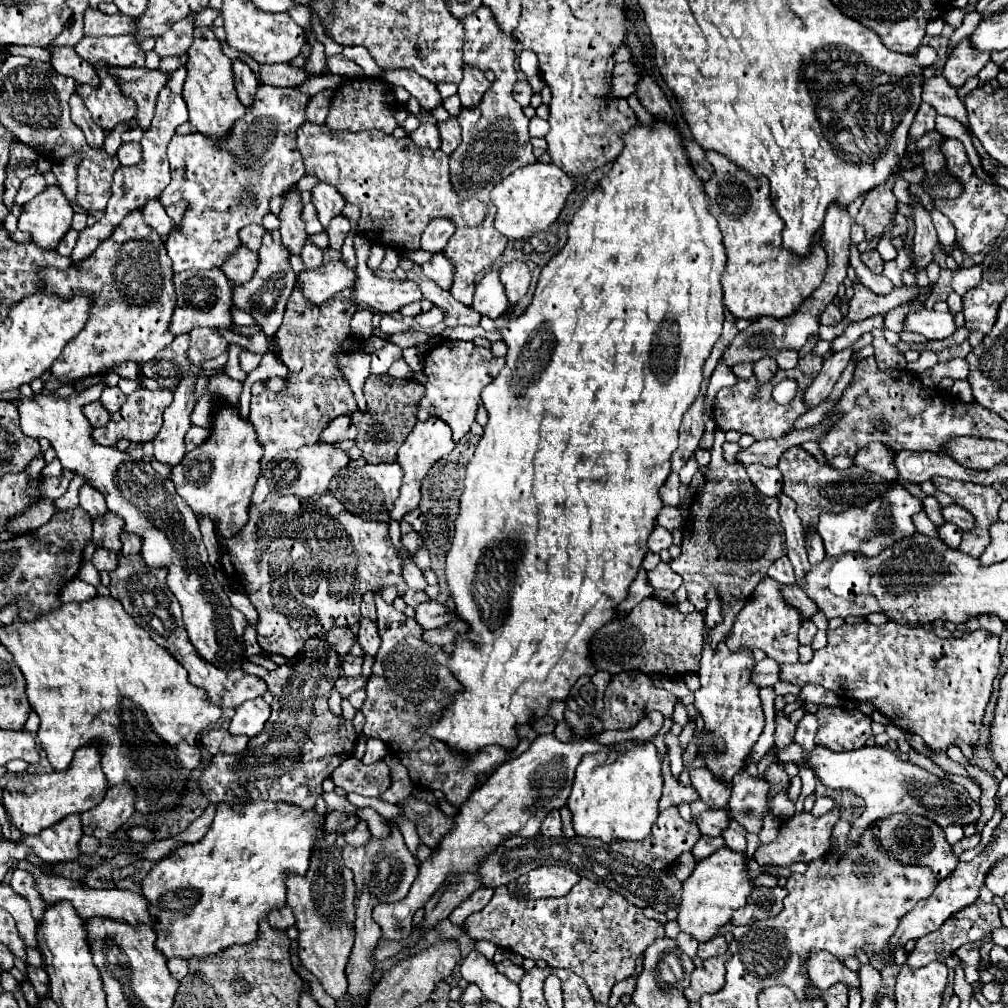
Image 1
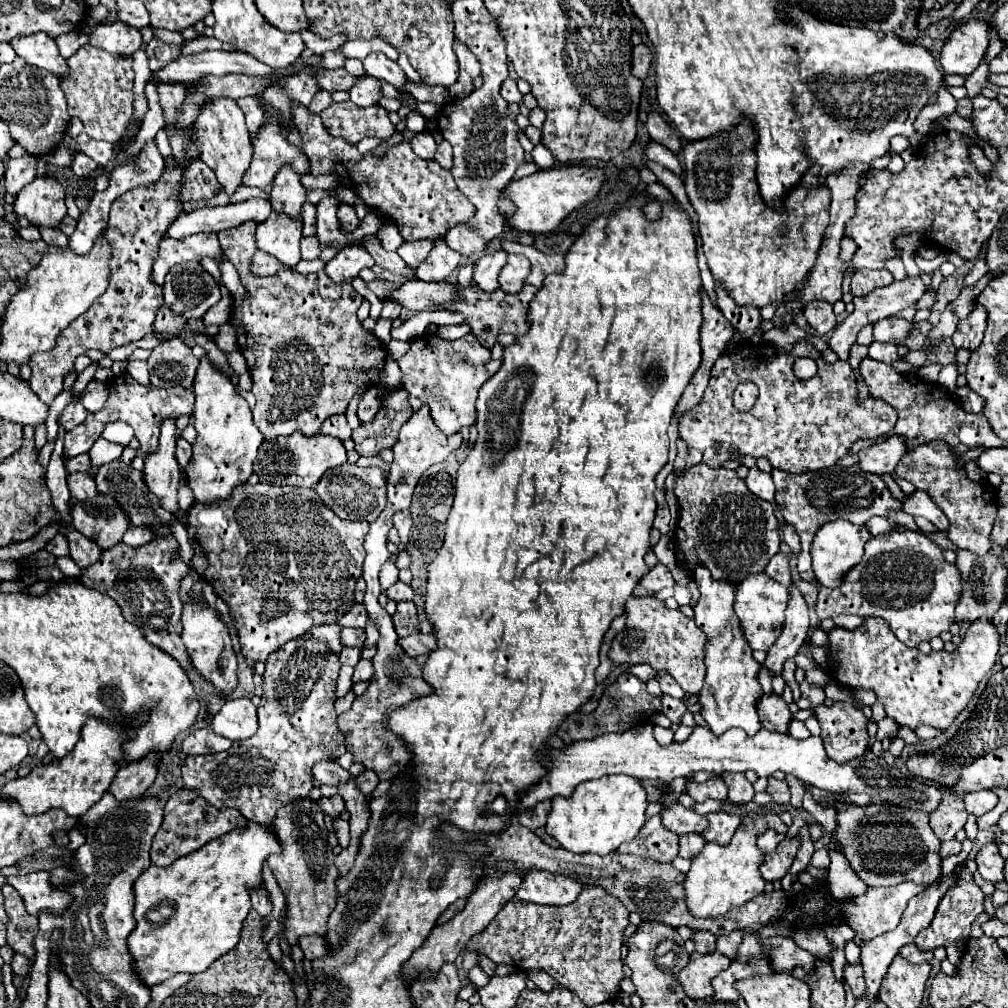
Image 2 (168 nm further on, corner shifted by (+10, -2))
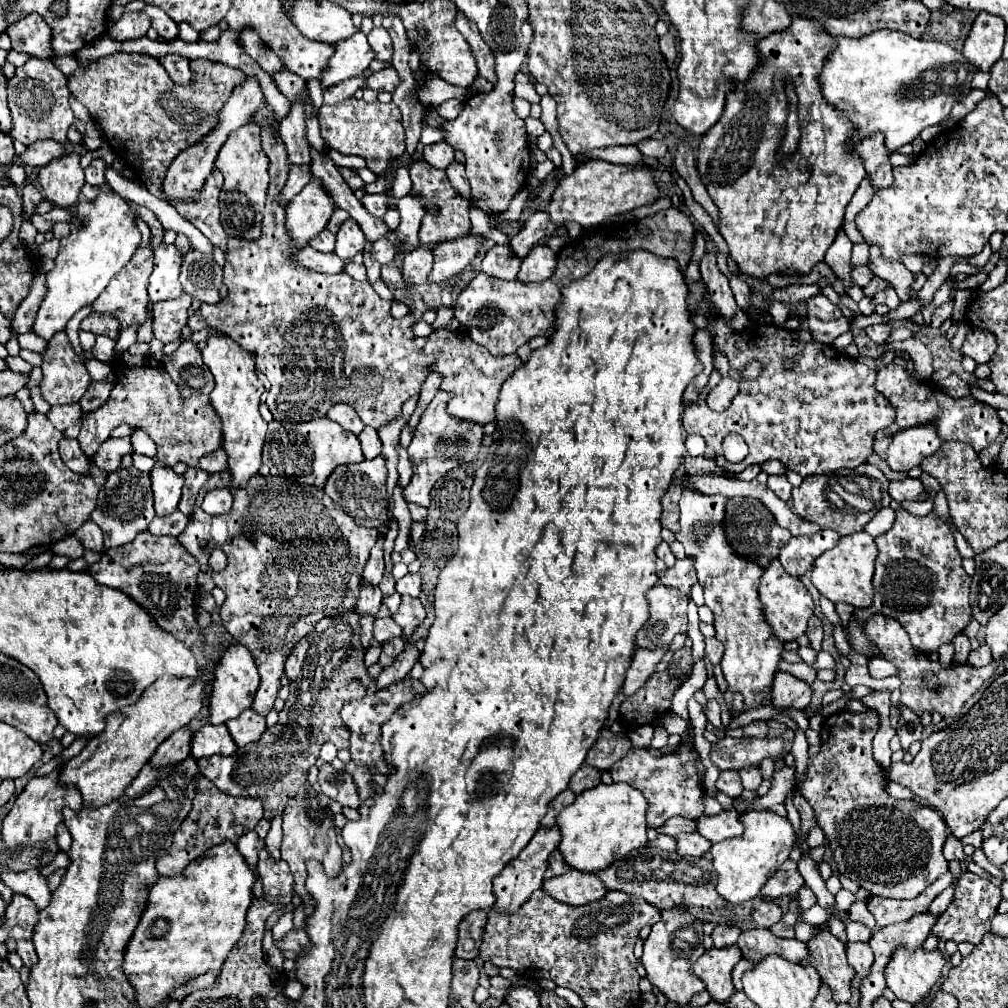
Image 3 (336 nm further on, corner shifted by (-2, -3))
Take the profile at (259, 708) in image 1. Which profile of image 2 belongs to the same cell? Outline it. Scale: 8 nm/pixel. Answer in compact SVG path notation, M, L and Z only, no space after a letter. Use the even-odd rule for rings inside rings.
M227 700L215 714L211 728L229 740L247 740L257 730L257 710L251 700Z

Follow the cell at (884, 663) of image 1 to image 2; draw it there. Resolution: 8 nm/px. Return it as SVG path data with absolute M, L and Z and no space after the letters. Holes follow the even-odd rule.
M867 616L865 624L859 626L857 630L833 628L829 632L829 674L841 686L847 686L851 690L873 690L877 700L883 704L887 716L893 718L899 726L907 726L915 730L919 724L927 724L927 726L945 730L955 722L959 712L967 708L979 682L995 666L997 652L999 652L999 634L993 622L987 620L985 616L975 620L967 628L965 638L955 652L931 650L931 654L921 654L917 648L907 648L903 642L895 638L895 634L889 630L883 618Z

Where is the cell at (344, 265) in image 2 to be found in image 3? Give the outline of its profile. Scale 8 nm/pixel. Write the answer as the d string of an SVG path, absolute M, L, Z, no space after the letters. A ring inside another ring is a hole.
M395 229L389 231L389 239L377 239L377 241L373 243L373 257L375 257L381 265L391 263L391 261L395 259L397 251L393 251L393 243L401 243L401 245L403 245L403 241L397 237L397 231L395 231Z

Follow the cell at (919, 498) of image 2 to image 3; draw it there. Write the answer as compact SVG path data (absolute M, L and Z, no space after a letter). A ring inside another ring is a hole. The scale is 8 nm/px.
M905 477L903 481L891 481L889 483L889 495L895 501L905 501L905 499L917 499L919 493L923 493L923 483L919 479Z

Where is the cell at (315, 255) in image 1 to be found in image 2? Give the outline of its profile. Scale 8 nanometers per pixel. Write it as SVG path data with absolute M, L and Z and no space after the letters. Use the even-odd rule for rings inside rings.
M315 236L301 238L301 258L303 260L315 260L319 258L319 242Z

